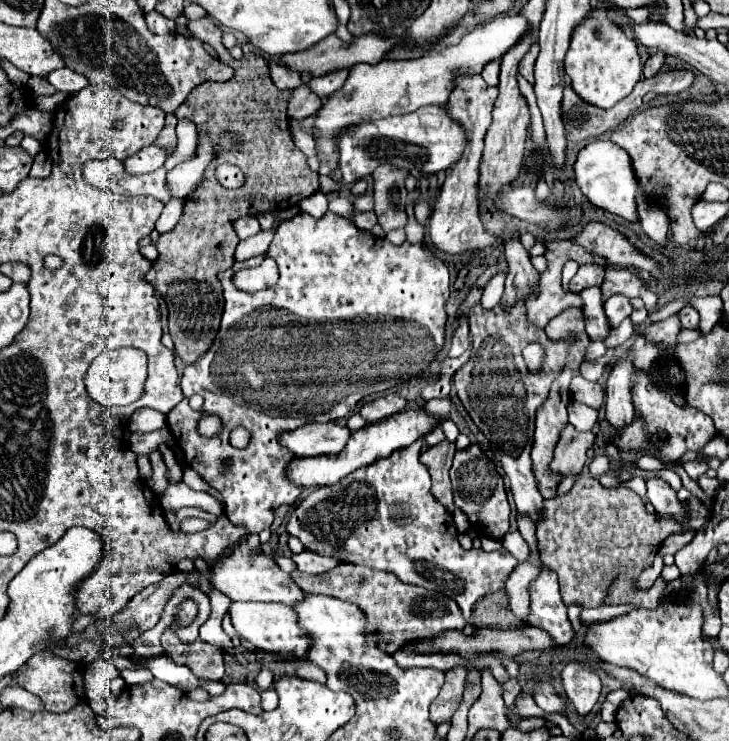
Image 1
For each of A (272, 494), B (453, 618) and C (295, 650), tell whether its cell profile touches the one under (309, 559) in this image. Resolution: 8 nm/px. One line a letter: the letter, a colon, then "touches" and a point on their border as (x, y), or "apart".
A: apart
B: touches (306, 573)
C: apart

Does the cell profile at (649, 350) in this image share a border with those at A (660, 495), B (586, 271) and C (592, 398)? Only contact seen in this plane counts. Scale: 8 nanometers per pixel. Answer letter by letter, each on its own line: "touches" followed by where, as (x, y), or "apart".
A: apart
B: apart
C: apart

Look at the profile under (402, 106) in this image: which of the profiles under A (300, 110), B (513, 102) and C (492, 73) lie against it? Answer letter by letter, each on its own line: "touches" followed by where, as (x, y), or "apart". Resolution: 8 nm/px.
A: touches (318, 109)
B: touches (514, 45)
C: touches (488, 63)

